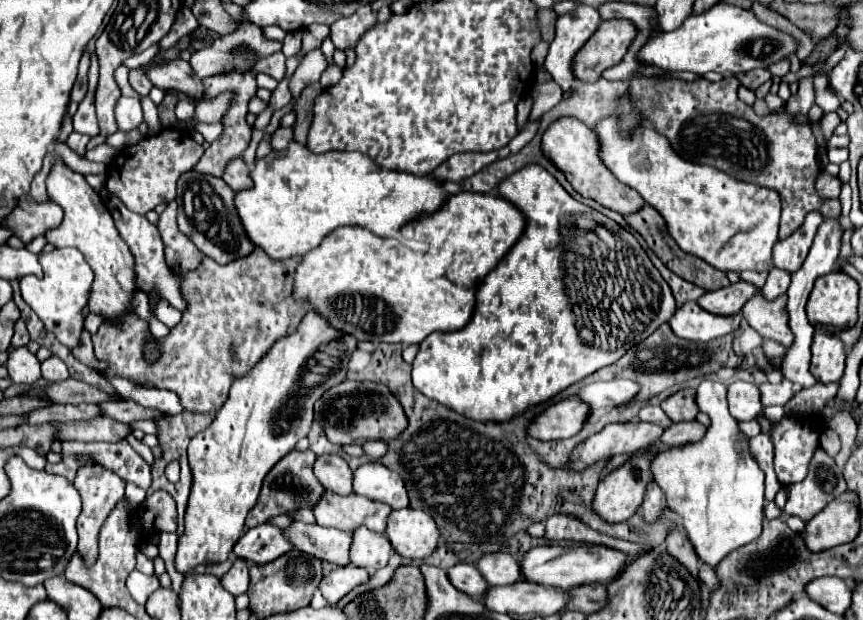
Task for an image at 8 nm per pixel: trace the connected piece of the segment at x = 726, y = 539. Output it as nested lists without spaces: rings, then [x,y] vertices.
[[[701,381],[697,387],[697,405],[711,415],[711,427],[699,443],[673,447],[655,455],[651,471],[667,495],[669,507],[683,519],[683,527],[695,547],[697,557],[711,569],[743,543],[761,535],[765,475],[751,459],[749,441],[741,435],[737,421],[729,415],[727,387],[717,381]]]

